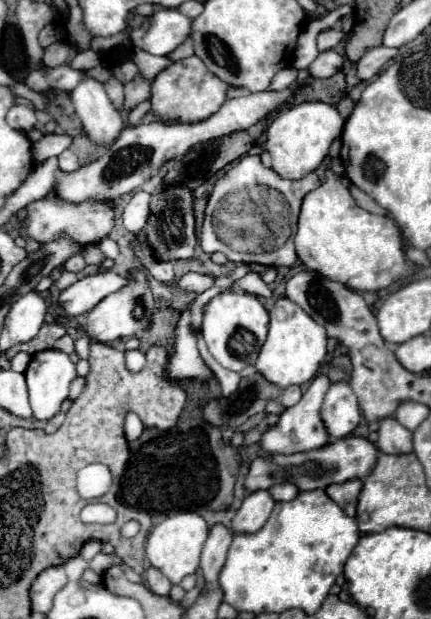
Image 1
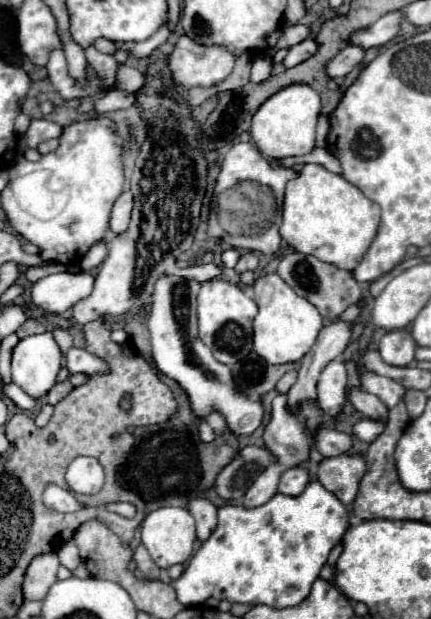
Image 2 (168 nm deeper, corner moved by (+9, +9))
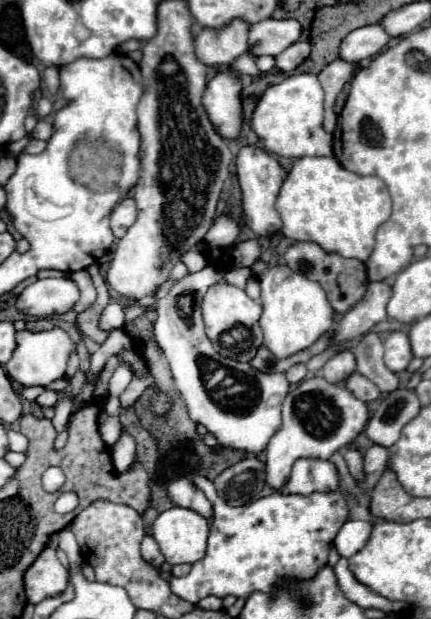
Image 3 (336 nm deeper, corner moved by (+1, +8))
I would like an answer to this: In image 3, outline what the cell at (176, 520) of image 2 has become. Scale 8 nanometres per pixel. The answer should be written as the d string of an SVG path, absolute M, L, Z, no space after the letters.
M172 507L154 521L152 537L170 565L196 563L206 555L208 521L184 507Z

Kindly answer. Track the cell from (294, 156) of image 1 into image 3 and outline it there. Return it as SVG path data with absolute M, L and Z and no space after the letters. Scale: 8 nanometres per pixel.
M312 73L290 75L284 81L270 85L262 93L250 123L268 153L292 159L300 159L306 155L328 157L332 155L332 135L326 133L322 127L322 103L324 91L316 75Z

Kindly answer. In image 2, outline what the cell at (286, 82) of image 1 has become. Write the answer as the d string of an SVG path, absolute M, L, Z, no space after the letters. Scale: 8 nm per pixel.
M258 56L255 58L251 73L250 81L253 83L264 82L266 78L272 76L272 58L270 56Z

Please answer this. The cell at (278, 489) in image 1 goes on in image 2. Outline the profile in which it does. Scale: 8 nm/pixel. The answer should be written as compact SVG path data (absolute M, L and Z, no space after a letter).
M304 466L290 468L280 476L278 492L280 494L288 494L288 496L298 496L304 490L304 486L308 484L308 480L310 480L308 468L304 468Z

